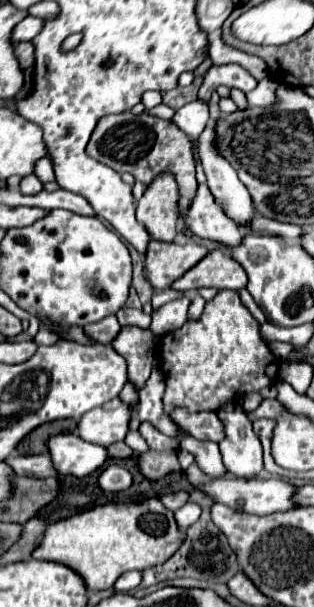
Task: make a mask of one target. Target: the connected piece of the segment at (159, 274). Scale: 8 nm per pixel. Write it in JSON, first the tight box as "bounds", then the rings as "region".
{"bounds":[144,240,206,290],"region":[[[158,240],[148,242],[144,258],[144,278],[154,290],[164,290],[178,280],[186,270],[206,256],[206,248],[188,240],[184,244],[166,244]]]}

